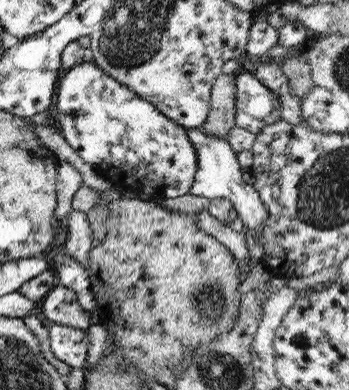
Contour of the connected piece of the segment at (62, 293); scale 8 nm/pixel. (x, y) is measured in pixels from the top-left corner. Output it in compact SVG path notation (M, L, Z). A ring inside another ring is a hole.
M63 286L51 288L41 303L43 317L50 323L88 330L89 315L93 312L83 309L76 300L75 292Z

